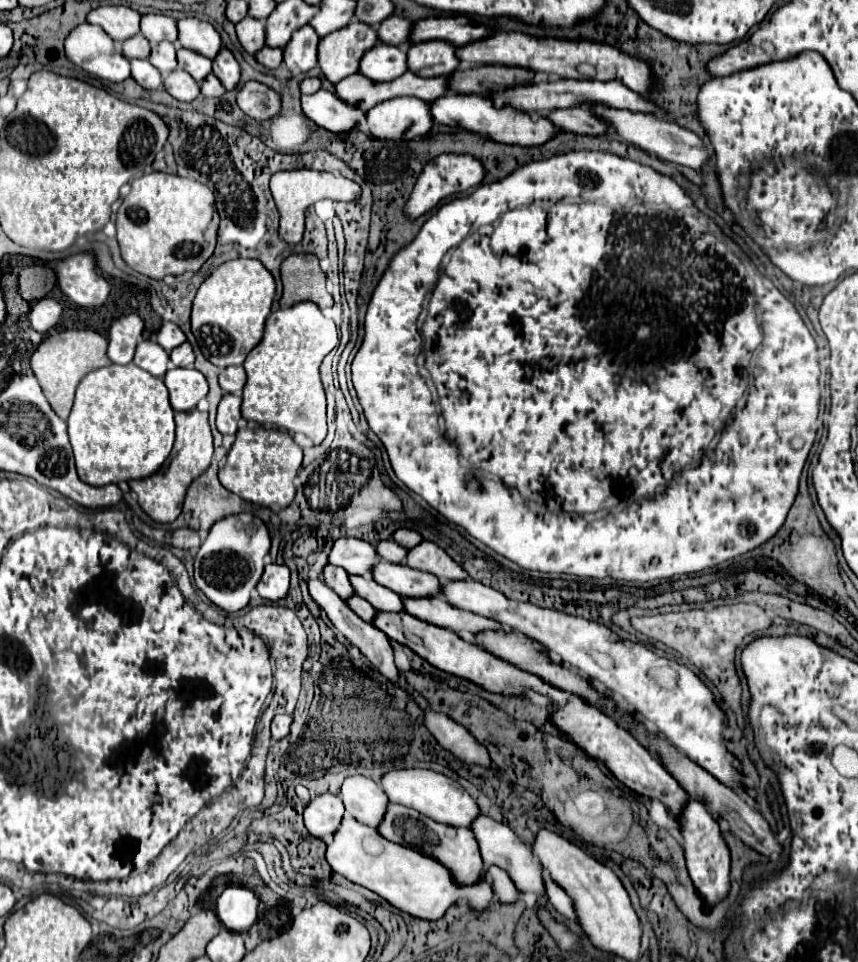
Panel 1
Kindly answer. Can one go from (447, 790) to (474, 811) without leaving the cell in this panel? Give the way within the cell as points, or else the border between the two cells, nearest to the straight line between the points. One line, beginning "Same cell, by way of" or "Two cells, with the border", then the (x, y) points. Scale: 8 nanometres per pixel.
Same cell, by way of (459, 802)

